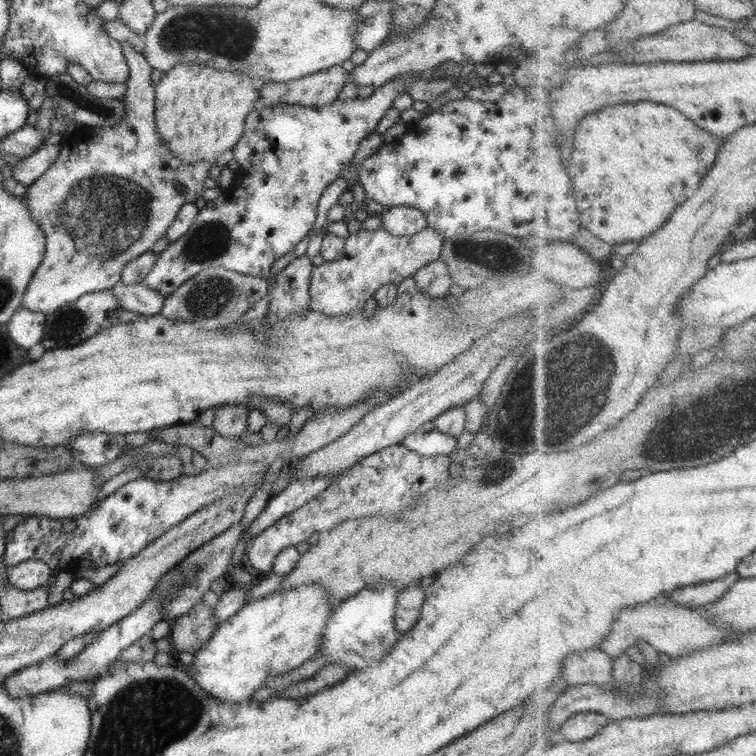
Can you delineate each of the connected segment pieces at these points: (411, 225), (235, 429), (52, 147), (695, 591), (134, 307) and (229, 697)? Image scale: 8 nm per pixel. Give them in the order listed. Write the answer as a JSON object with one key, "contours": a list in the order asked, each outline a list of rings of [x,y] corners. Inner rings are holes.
{"contours":[[[[389,207],[382,213],[382,228],[390,235],[398,237],[418,234],[427,227],[424,213],[414,207]]],[[[222,405],[216,408],[211,427],[226,438],[245,436],[249,408],[246,405]]],[[[52,133],[52,136],[46,139],[34,154],[22,157],[11,168],[12,178],[16,182],[29,187],[48,170],[52,161],[56,160],[56,157],[60,154],[62,142],[62,133]]],[[[736,571],[720,580],[691,584],[690,587],[674,591],[671,596],[668,596],[667,600],[671,599],[690,608],[703,608],[706,605],[722,600],[742,577],[739,571]]],[[[120,282],[110,289],[121,309],[144,317],[158,315],[162,311],[165,297],[142,283],[124,285]]],[[[301,584],[296,588],[288,588],[285,590],[272,592],[270,595],[266,595],[261,599],[245,604],[236,614],[233,614],[227,621],[219,624],[219,627],[213,632],[213,635],[208,642],[203,644],[203,647],[194,654],[193,662],[187,666],[187,675],[194,680],[202,690],[212,698],[216,700],[221,700],[222,702],[236,703],[243,701],[252,700],[253,692],[256,692],[259,688],[266,686],[266,680],[271,678],[271,676],[276,676],[277,674],[283,674],[290,670],[294,670],[306,660],[310,660],[319,651],[319,646],[321,644],[321,638],[323,635],[323,630],[325,629],[327,618],[332,614],[333,610],[336,608],[336,604],[331,604],[327,592],[319,584]]]]}

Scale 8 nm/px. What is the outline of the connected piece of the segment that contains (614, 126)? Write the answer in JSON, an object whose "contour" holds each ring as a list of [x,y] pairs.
{"contour":[[[653,100],[644,104],[618,104],[616,108],[604,108],[588,116],[588,120],[580,124],[574,160],[569,157],[572,164],[568,164],[576,183],[584,229],[614,246],[626,242],[637,245],[654,236],[688,198],[698,194],[706,175],[717,163],[724,143],[725,138],[713,136],[680,109]]]}

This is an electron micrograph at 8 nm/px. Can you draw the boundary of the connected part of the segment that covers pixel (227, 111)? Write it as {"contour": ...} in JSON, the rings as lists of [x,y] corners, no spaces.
{"contour":[[[183,62],[163,75],[155,87],[155,125],[164,144],[186,164],[214,163],[220,154],[229,155],[231,148],[242,138],[246,117],[258,104],[261,83],[267,80],[244,76],[231,70],[215,70],[207,64]]]}

